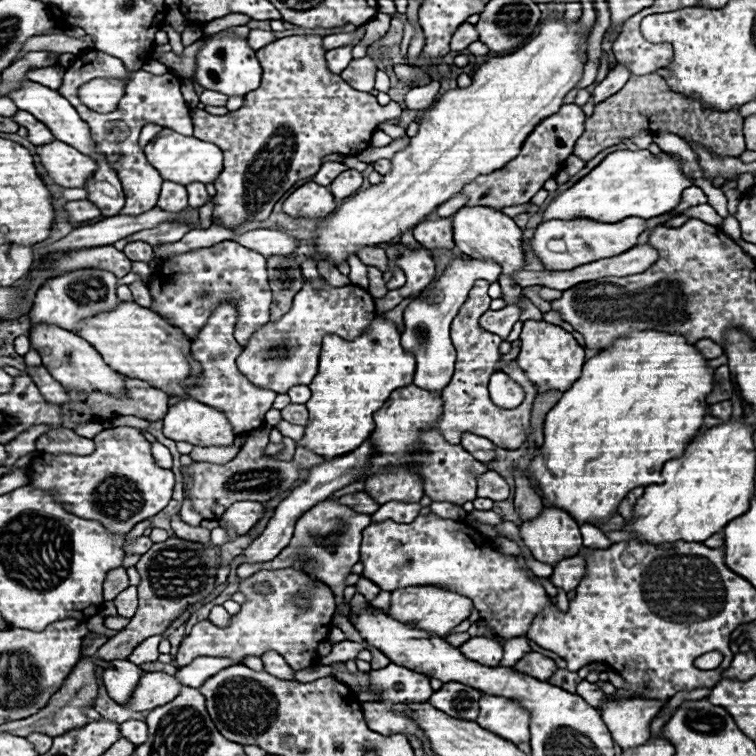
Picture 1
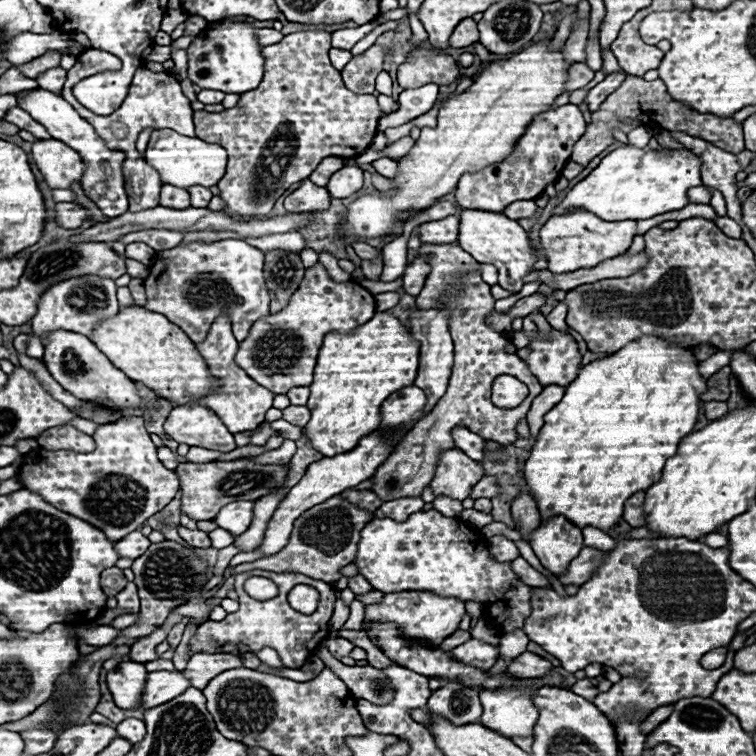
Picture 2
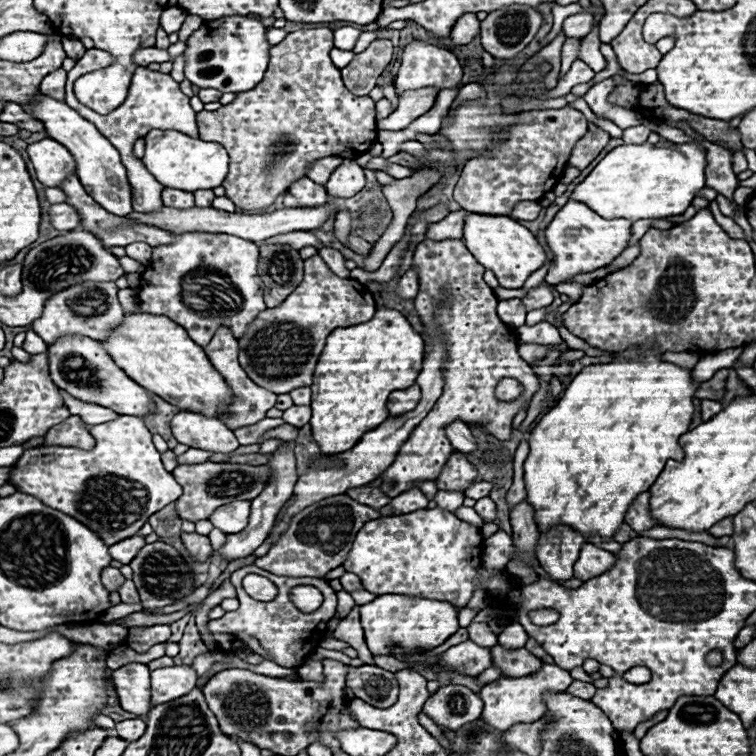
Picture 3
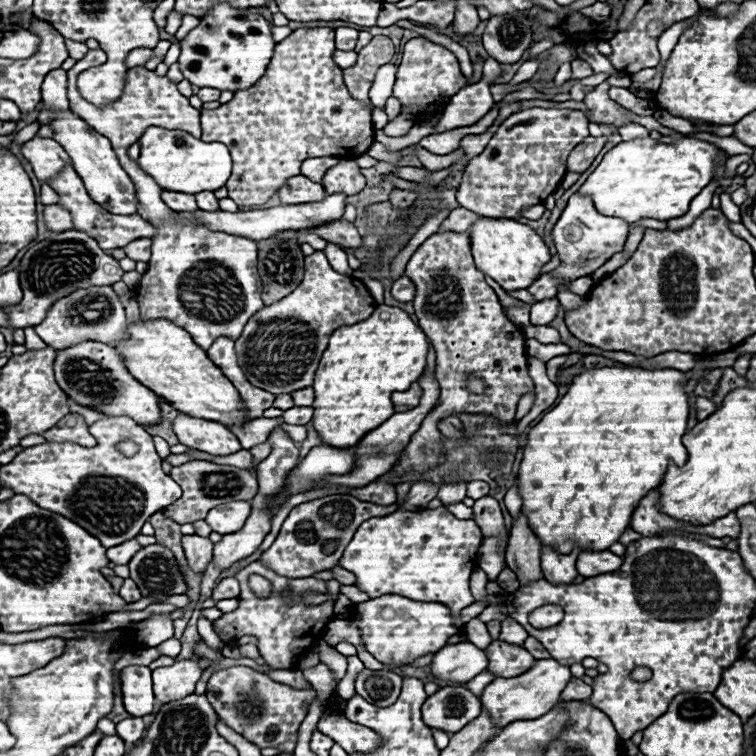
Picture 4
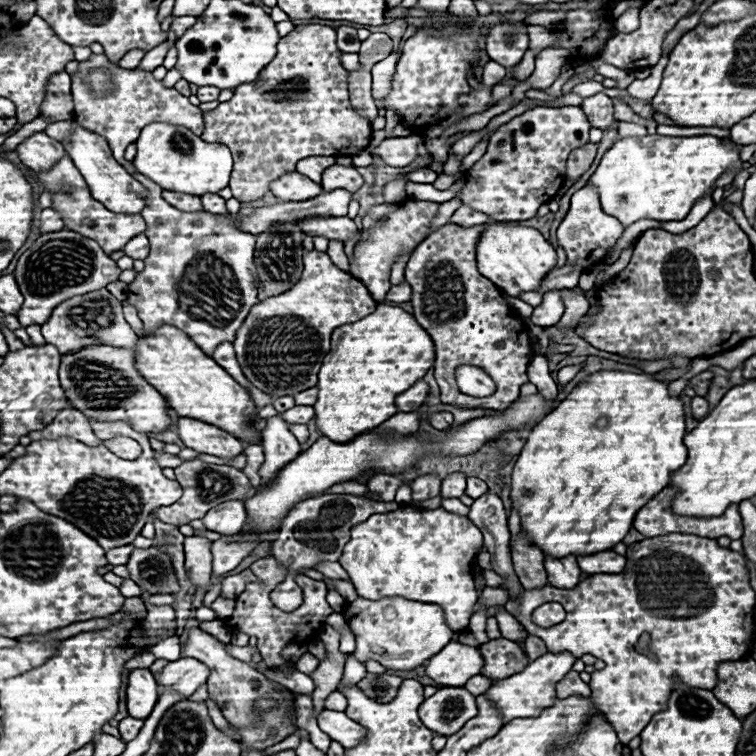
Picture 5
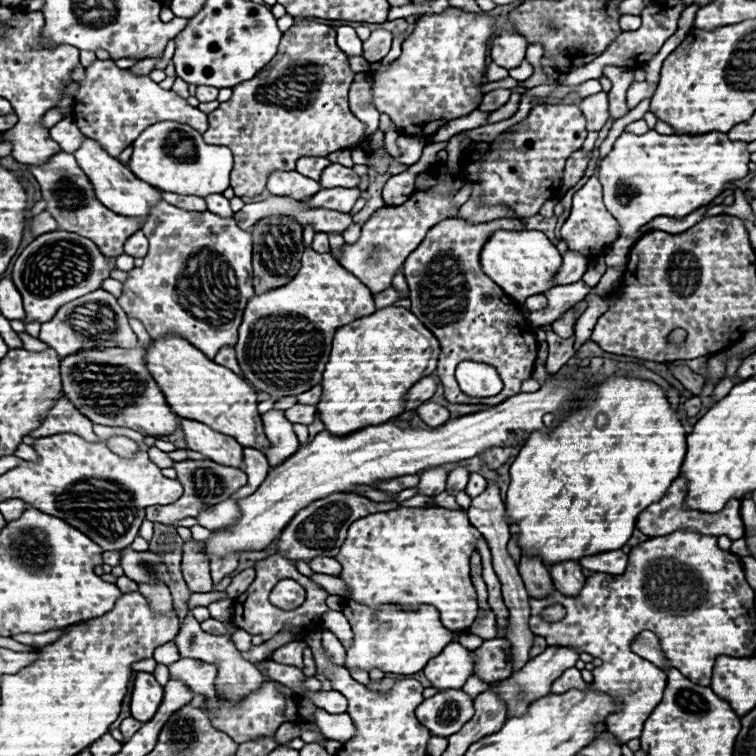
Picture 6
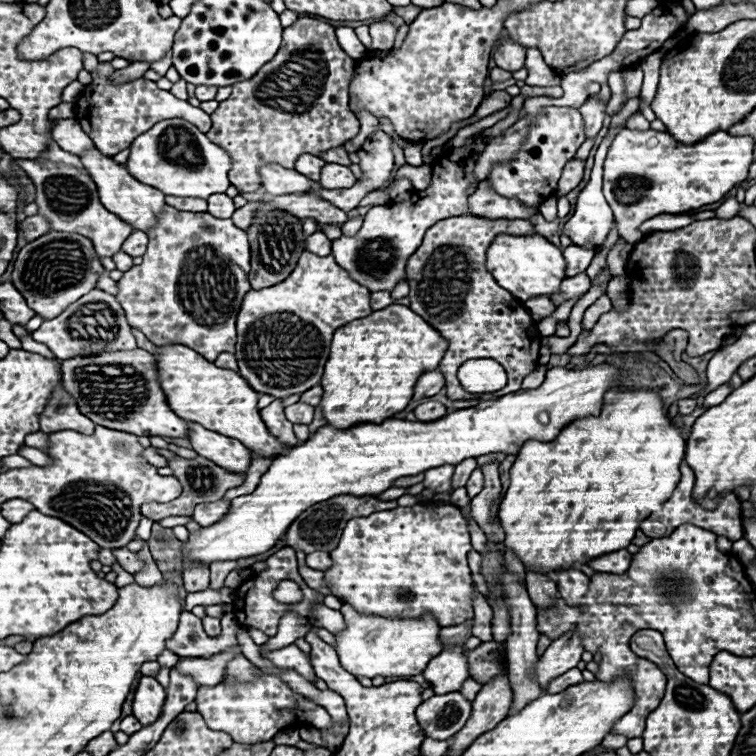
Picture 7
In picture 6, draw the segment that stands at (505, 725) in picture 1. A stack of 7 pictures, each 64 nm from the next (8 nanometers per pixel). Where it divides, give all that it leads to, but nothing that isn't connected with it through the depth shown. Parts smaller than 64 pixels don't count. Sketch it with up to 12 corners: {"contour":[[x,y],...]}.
{"contour":[[546,648],[498,684],[508,716],[524,714],[574,668],[574,648]]}

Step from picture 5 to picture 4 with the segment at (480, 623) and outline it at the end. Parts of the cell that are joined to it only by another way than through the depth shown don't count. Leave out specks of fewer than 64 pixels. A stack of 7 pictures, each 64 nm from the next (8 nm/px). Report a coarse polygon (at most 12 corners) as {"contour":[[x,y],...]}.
{"contour":[[478,618],[464,626],[468,640],[478,648],[492,642],[486,624]]}

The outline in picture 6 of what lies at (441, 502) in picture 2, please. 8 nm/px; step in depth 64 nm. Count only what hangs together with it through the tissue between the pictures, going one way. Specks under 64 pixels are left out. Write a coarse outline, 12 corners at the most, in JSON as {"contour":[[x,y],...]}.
{"contour":[[454,468],[448,476],[446,492],[456,492],[466,488],[468,468]]}

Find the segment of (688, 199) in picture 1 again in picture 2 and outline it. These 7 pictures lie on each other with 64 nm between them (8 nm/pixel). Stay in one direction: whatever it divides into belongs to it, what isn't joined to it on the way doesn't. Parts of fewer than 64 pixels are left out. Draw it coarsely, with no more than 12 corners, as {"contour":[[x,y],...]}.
{"contour":[[706,186],[690,188],[688,198],[694,204],[710,204]]}

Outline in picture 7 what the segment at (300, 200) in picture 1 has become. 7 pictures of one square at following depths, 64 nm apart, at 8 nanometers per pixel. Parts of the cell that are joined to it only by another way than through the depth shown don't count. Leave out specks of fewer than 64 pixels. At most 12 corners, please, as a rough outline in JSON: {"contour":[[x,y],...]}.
{"contour":[[280,164],[260,166],[272,196],[302,194],[318,182]]}

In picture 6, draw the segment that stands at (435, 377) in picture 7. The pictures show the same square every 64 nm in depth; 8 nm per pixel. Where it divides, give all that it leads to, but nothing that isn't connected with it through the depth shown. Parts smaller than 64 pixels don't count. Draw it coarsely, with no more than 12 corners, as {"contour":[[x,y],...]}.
{"contour":[[424,376],[410,388],[406,410],[416,410],[430,400],[438,378]]}

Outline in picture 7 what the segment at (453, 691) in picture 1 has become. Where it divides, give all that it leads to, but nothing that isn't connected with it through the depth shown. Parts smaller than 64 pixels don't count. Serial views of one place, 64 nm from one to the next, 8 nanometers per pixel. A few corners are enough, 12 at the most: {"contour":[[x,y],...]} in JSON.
{"contour":[[460,692],[424,700],[416,720],[426,738],[448,740],[466,724]]}

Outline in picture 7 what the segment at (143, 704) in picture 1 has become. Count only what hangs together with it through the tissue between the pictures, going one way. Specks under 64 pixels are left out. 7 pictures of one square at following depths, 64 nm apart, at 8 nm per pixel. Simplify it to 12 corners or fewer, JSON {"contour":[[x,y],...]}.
{"contour":[[242,646],[210,658],[186,658],[178,670],[194,674],[198,686],[222,682],[226,666]]}

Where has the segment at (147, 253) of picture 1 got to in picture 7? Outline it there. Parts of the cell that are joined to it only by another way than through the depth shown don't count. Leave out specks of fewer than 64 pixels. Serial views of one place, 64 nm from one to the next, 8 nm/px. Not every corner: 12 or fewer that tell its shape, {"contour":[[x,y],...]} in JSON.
{"contour":[[132,232],[122,244],[126,254],[142,256],[148,236]]}

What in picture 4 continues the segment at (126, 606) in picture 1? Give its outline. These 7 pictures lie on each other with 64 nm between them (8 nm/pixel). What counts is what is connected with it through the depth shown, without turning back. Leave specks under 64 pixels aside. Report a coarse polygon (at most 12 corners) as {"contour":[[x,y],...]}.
{"contour":[[130,578],[124,580],[120,596],[126,602],[142,598],[138,586]]}

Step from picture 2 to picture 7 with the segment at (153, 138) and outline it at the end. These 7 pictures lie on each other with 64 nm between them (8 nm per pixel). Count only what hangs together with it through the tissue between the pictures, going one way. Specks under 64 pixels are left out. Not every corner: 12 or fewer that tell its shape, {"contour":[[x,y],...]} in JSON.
{"contour":[[182,118],[130,146],[126,170],[166,196],[230,186],[230,156]]}

